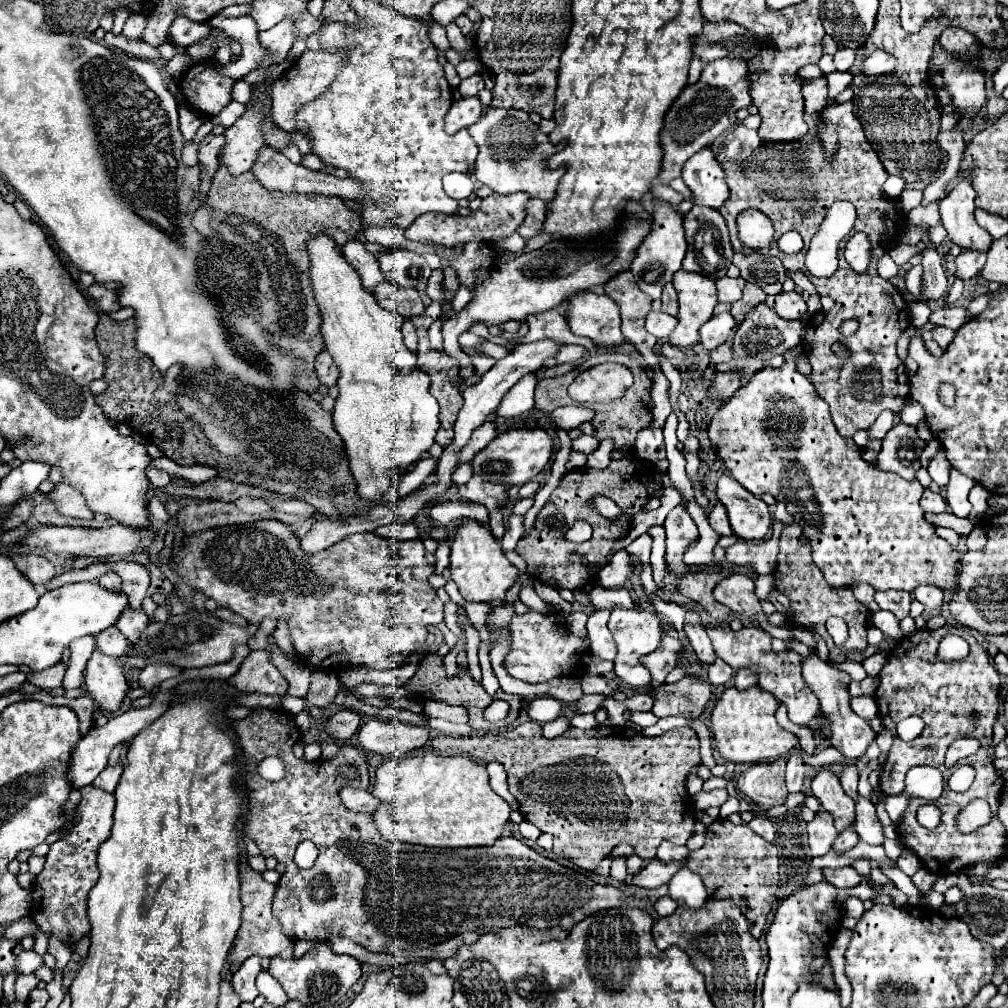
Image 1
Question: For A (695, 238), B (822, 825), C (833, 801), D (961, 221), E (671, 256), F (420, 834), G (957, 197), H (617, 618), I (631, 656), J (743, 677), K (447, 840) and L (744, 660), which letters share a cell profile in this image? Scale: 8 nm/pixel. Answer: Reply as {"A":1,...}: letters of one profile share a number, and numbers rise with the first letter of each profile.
{"A":1,"B":2,"C":3,"D":4,"E":5,"F":6,"G":4,"H":7,"I":7,"J":8,"K":6,"L":9}

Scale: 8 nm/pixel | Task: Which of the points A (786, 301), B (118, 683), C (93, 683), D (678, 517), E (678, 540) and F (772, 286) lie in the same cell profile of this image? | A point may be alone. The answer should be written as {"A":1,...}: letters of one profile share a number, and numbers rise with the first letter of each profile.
{"A":1,"B":2,"C":2,"D":3,"E":3,"F":4}

